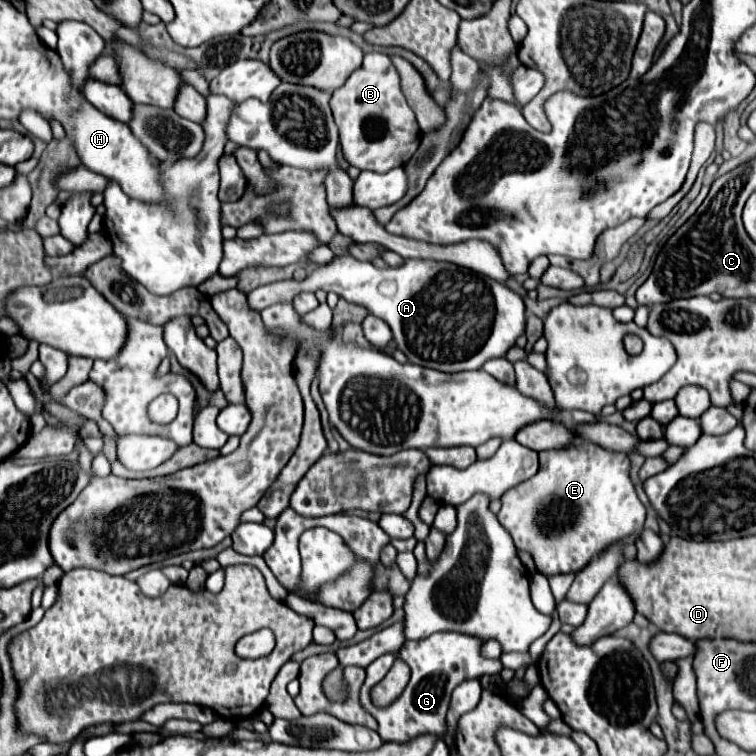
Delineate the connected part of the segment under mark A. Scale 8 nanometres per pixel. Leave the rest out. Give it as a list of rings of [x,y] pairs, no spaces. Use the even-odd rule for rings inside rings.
[[[341,256],[309,274],[303,282],[273,282],[255,288],[247,294],[247,298],[253,310],[263,310],[273,302],[291,302],[301,292],[317,290],[335,292],[349,302],[365,306],[371,314],[391,326],[399,350],[411,364],[447,374],[477,370],[487,360],[505,356],[515,340],[525,332],[525,312],[519,294],[509,290],[505,284],[467,268],[435,260],[405,260],[399,268],[381,270],[369,262],[359,262],[353,256]],[[453,316],[459,320],[459,330],[453,330]]]

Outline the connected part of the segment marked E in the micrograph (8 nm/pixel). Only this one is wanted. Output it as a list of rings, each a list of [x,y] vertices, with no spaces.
[[[587,440],[577,442],[573,450],[539,452],[537,474],[505,492],[501,502],[503,506],[497,514],[501,526],[511,534],[519,550],[527,550],[533,556],[537,570],[545,576],[579,572],[591,558],[605,550],[605,546],[639,532],[645,522],[645,506],[637,498],[635,486],[629,478],[629,458]]]

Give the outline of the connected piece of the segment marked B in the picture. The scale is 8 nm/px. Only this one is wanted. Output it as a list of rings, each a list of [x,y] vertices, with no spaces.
[[[379,52],[367,54],[361,68],[349,76],[341,90],[333,92],[329,104],[339,128],[343,156],[351,166],[383,174],[389,168],[403,166],[415,154],[421,128],[417,126],[415,114],[401,92],[397,68],[389,56]]]

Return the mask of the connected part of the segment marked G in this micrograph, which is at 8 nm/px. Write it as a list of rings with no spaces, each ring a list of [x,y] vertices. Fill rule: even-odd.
[[[437,632],[425,640],[405,642],[397,654],[385,654],[377,658],[373,664],[369,664],[367,678],[361,688],[361,702],[365,710],[369,710],[379,722],[379,728],[377,728],[379,736],[385,742],[409,742],[421,734],[445,736],[447,732],[445,714],[447,714],[451,692],[455,690],[455,686],[459,686],[465,680],[479,678],[483,674],[499,674],[503,670],[499,660],[485,660],[479,654],[481,644],[483,644],[481,640],[469,638],[465,634]],[[395,660],[403,660],[411,668],[411,680],[395,702],[391,702],[385,708],[375,708],[375,704],[371,702],[371,688],[385,678],[385,674],[391,670]]]

